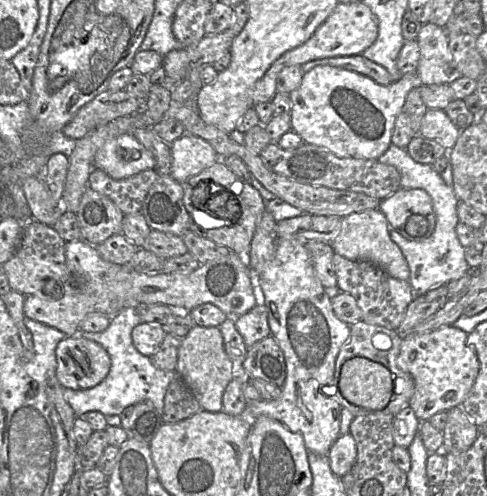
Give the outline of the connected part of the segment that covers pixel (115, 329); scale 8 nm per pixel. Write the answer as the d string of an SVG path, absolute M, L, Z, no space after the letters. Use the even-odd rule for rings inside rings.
M126 308L112 317L111 323L103 332L83 332L81 336L101 344L111 359L111 368L107 377L98 385L88 389L64 388L64 398L80 417L89 411L99 411L105 416L120 415L123 410L141 401L150 400L162 417L164 398L170 382L177 376L177 372L157 368L151 357L142 355L133 345L132 330L144 323L136 308Z

